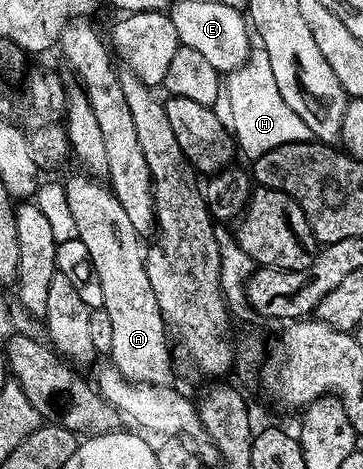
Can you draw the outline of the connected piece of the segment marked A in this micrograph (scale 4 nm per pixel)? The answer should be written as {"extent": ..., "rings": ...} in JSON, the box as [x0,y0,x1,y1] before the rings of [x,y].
{"extent":[64,174,175,386],"rings":[[[77,174],[70,180],[66,179],[64,184],[75,221],[73,230],[76,238],[84,241],[84,249],[88,249],[96,277],[100,277],[100,289],[104,293],[101,310],[106,311],[108,321],[112,321],[109,362],[128,381],[167,386],[174,375],[175,360],[168,342],[166,322],[162,320],[156,293],[152,293],[152,281],[148,281],[143,240],[136,233],[128,213],[124,213],[124,205],[120,205],[113,190],[89,174]]]}

